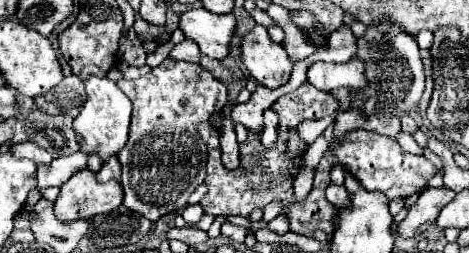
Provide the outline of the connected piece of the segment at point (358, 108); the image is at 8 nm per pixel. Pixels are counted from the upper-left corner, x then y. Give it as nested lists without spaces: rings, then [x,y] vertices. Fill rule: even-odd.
[[[366,27],[366,33],[356,39],[356,55],[364,63],[364,75],[368,85],[362,89],[350,89],[350,107],[340,111],[334,121],[334,139],[342,141],[350,131],[364,129],[378,135],[398,139],[402,133],[400,119],[418,109],[424,93],[424,71],[418,53],[416,39],[394,31],[394,27]]]

